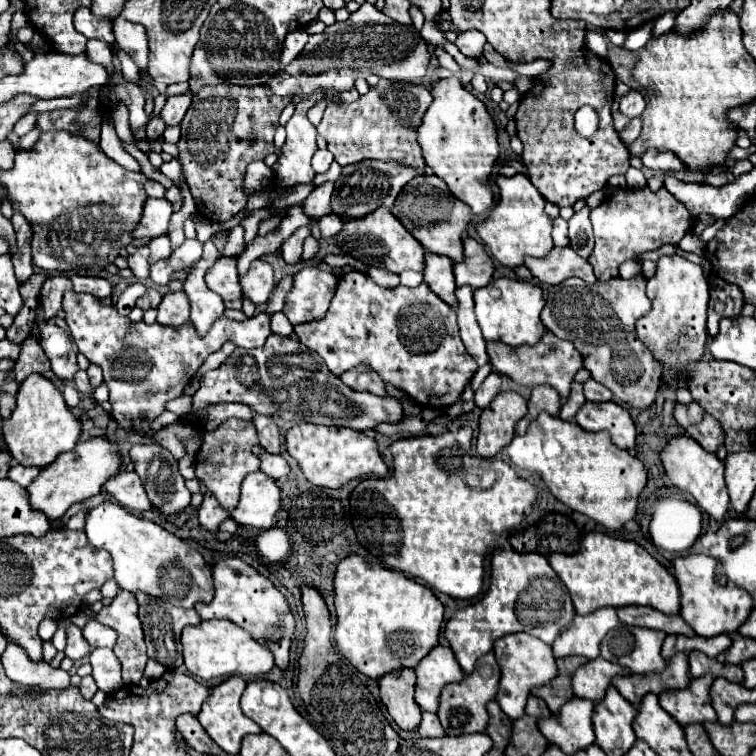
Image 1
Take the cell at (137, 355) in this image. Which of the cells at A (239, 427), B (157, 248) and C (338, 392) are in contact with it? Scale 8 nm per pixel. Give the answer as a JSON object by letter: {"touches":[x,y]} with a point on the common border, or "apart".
{"A":"apart","B":"apart","C":{"touches":[255,346]}}

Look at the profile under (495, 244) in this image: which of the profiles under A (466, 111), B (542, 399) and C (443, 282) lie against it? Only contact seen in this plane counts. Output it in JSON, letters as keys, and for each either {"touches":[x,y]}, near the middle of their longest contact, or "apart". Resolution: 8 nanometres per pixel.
{"A":{"touches":[490,211]},"B":"apart","C":"apart"}

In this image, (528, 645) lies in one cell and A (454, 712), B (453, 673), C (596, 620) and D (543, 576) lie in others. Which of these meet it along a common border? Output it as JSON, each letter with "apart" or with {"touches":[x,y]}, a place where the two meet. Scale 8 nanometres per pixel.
{"A":{"touches":[499,671]},"B":"apart","C":{"touches":[552,651]},"D":{"touches":[524,632]}}

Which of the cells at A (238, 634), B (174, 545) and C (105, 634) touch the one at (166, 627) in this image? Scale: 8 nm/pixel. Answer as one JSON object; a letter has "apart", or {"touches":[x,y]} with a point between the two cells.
{"A":{"touches":[180,639]},"B":{"touches":[163,599]},"C":"apart"}

